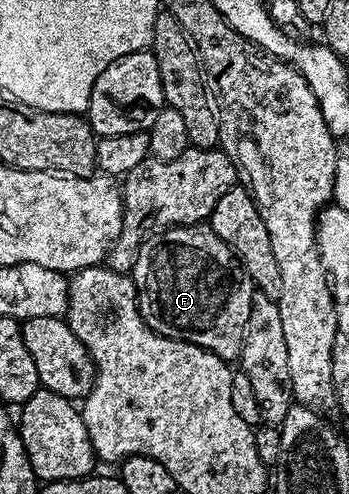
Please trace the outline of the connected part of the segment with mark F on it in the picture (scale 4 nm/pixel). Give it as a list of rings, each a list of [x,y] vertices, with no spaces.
[[[208,224],[174,225],[146,237],[137,252],[131,276],[137,288],[137,306],[147,327],[164,337],[209,349],[220,357],[240,358],[247,319],[253,310],[255,286],[237,256]]]

